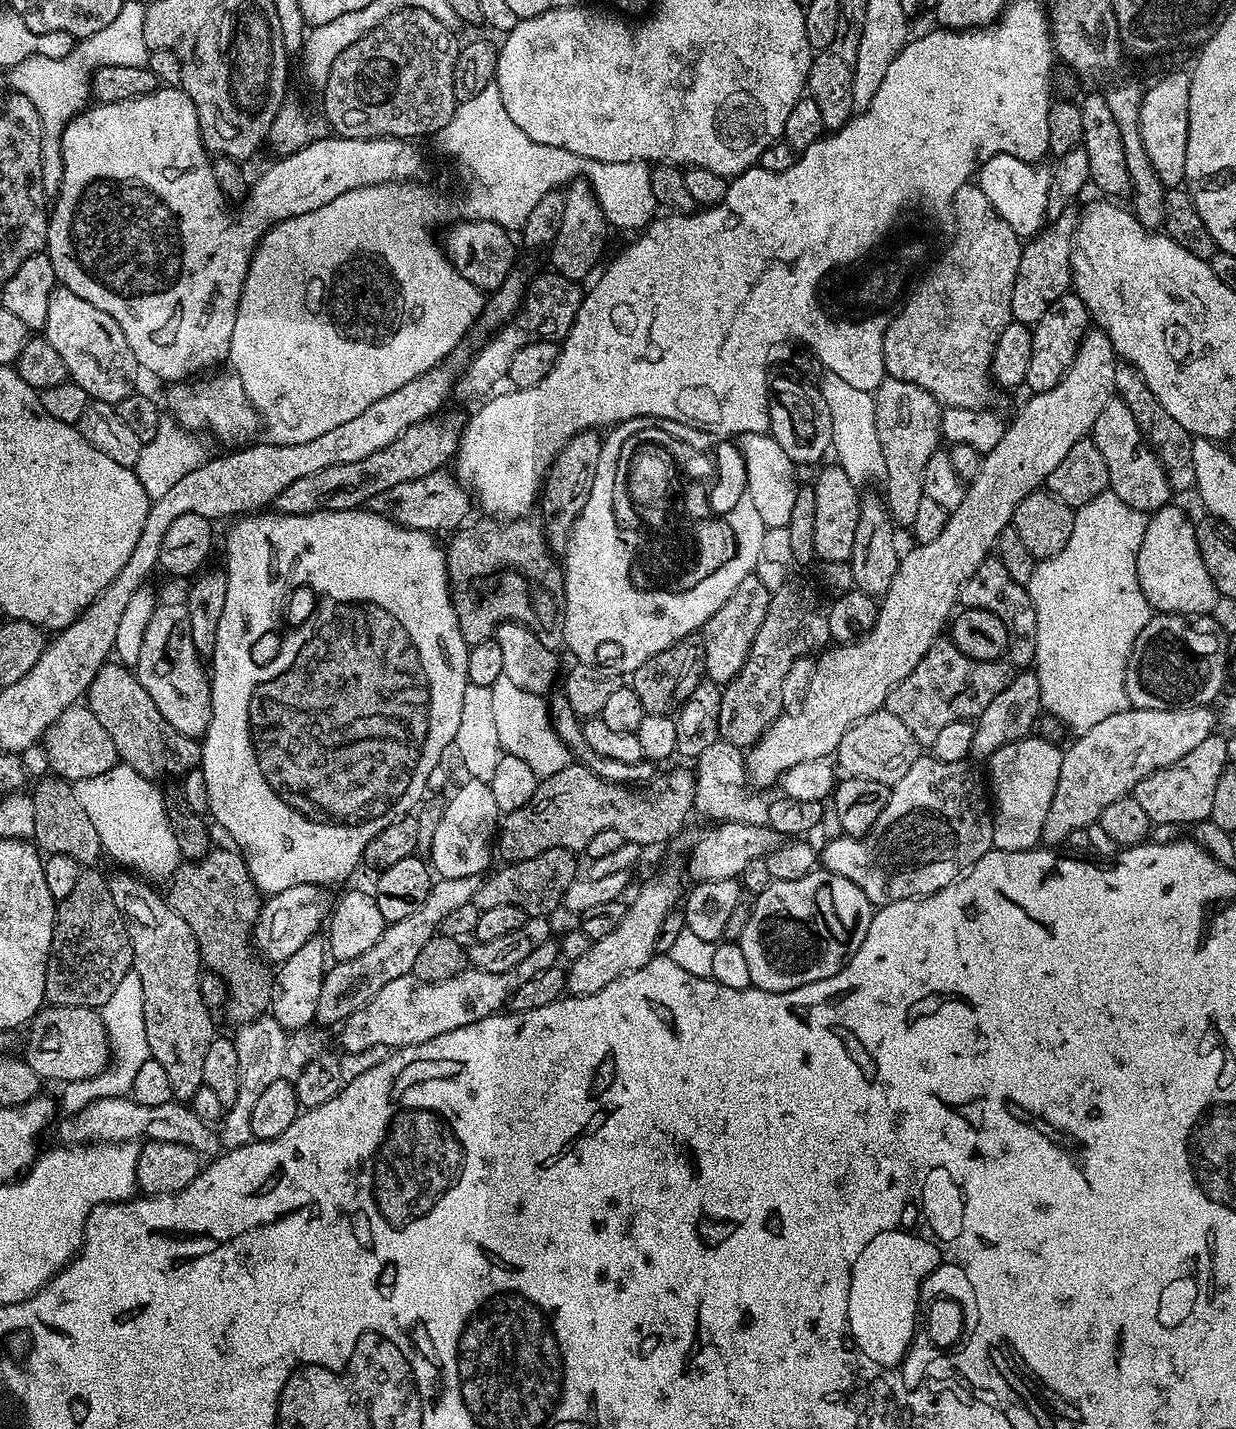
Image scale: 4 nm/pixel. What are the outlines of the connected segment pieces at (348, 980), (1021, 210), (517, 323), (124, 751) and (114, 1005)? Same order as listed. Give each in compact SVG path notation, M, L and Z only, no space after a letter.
M480 876L433 879L430 894L426 894L422 906L418 906L418 910L414 910L410 918L391 921L385 927L382 938L378 938L378 942L374 942L374 946L370 946L366 954L333 963L324 973L322 994L318 994L315 1023L339 1025L350 1014L364 1007L369 998L378 994L382 986L386 986L386 982L394 982L394 978L409 975L422 946L426 946L426 942L430 942L430 938L439 933L442 918L446 918L446 914L453 910L471 904L474 894L478 894L481 881Z
M999 152L978 169L978 183L982 194L986 194L990 206L994 206L994 210L998 210L998 214L1006 218L1010 230L1014 230L1014 234L1021 238L1035 236L1046 224L1050 172L1047 167L1040 167L1044 166L1037 166L1023 156L1014 157Z
M545 270L532 281L529 279L520 309L502 327L491 333L485 339L488 341L477 352L473 351L470 359L463 365L454 387L455 395L460 395L464 400L472 400L475 396L487 397L495 389L492 387L495 386L496 380L503 381L507 377L510 358L514 358L514 354L518 354L522 346L539 340L563 341L570 326L576 324L578 306L582 306L584 293L585 289L577 281L567 280L565 276L551 270Z
M119 662L104 663L97 676L90 682L86 693L86 707L95 714L98 722L102 722L106 734L110 734L117 757L134 770L138 770L138 774L142 774L147 780L155 781L156 776L164 775L183 778L187 772L194 772L200 768L201 745L193 737L174 730L174 726L170 726L170 722L166 722L166 718L158 714L158 706L154 706L150 694L146 694L146 689L143 688L142 682L138 682L131 667Z
M131 971L118 982L114 994L110 994L110 1002L99 1009L99 1014L104 1020L106 1034L108 1035L108 1046L110 1059L107 1068L92 1076L88 1080L70 1080L63 1085L64 1093L58 1096L58 1104L65 1113L75 1114L84 1109L92 1100L102 1098L118 1098L128 1096L134 1086L134 1077L150 1057L148 1054L148 1043L146 1042L146 1022L144 1021L144 1003L142 1002L142 982L140 975Z

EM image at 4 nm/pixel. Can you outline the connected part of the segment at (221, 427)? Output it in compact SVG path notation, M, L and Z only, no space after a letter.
M220 371L169 383L167 411L185 430L200 434L205 428L206 431L213 432L222 443L228 444L224 446L240 446L251 441L255 437L252 435L259 428L261 431L262 421L256 413L256 407L246 398L246 390L242 390L242 380L236 376L235 371Z

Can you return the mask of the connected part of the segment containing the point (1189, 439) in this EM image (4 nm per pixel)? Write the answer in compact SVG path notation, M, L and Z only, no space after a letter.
M1123 362L1117 363L1114 370L1114 382L1116 383L1115 395L1122 402L1126 402L1126 406L1130 406L1130 414L1134 414L1144 439L1148 441L1149 446L1156 449L1156 457L1164 467L1168 485L1174 490L1195 489L1194 450L1192 449L1194 437L1186 430L1182 430L1182 426L1178 426L1178 422L1174 422L1171 414L1166 414L1162 402L1158 402L1158 398L1154 398L1150 386L1146 386L1142 374L1135 366Z

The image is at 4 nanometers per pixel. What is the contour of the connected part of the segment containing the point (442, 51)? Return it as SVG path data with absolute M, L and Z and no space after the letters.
M407 8L401 12L391 12L381 24L374 26L374 30L370 30L370 34L358 38L358 42L354 42L354 46L346 46L346 50L342 50L342 54L338 54L338 58L334 58L334 66L330 66L330 74L322 85L324 116L328 119L329 126L332 127L329 129L337 136L358 138L359 140L381 140L384 136L391 136L393 140L412 140L420 138L416 136L435 137L439 134L442 126L446 126L450 122L450 118L456 116L458 103L454 94L454 66L456 65L458 40L452 36L455 36L453 29L442 26L442 22L438 22L438 18L426 14L426 10Z

